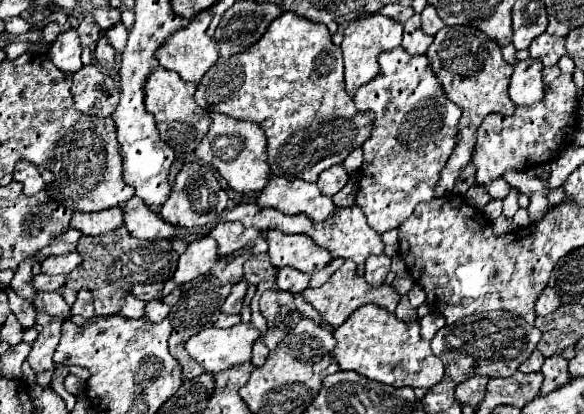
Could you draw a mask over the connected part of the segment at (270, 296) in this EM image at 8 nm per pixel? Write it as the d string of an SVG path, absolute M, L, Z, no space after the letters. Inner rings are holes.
M265 290L259 298L259 310L267 320L265 344L273 350L283 336L303 318L303 314L295 308L295 298L285 290Z

